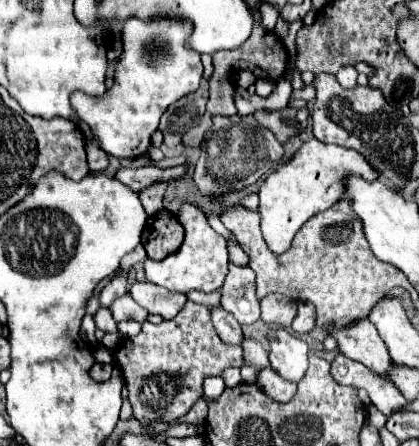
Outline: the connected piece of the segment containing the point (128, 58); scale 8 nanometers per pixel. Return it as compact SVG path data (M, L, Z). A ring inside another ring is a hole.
M130 17L122 29L122 55L116 63L114 85L102 95L92 97L82 91L70 95L70 105L76 111L78 119L88 123L96 135L100 147L114 157L140 157L148 153L151 136L158 129L162 113L186 93L198 89L202 79L200 53L186 47L186 41L192 35L192 23L188 19L170 19L156 17L152 21L142 21ZM154 39L160 39L166 47L166 53L156 61L148 59L144 47Z

